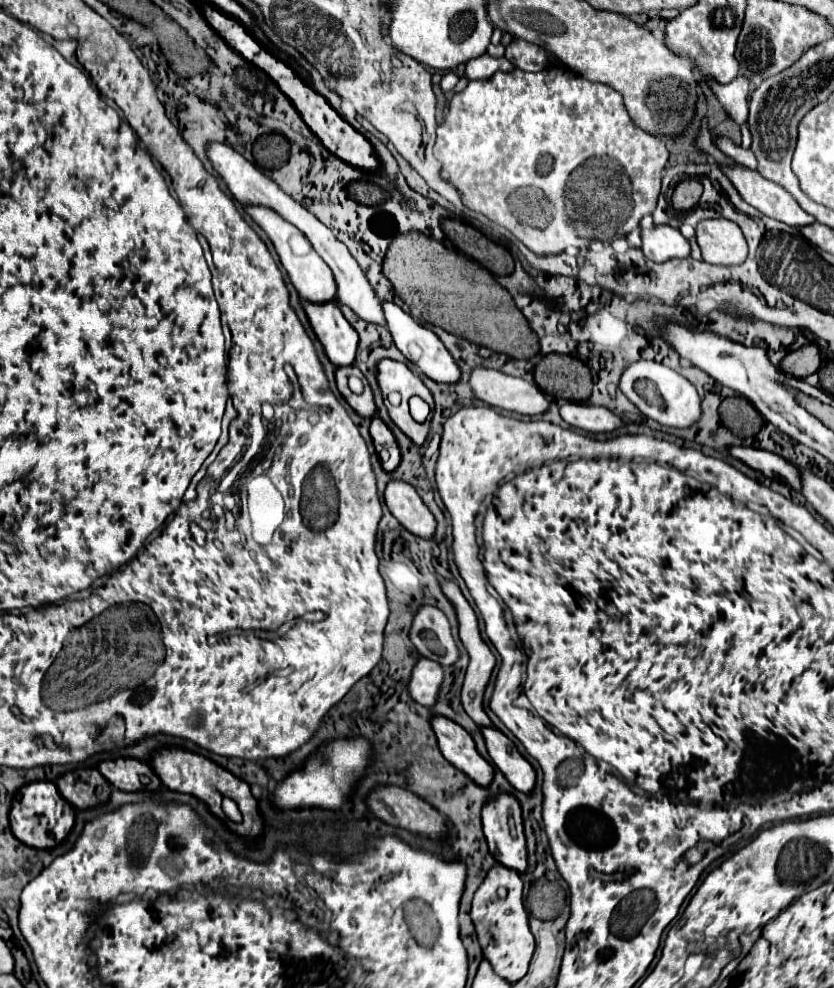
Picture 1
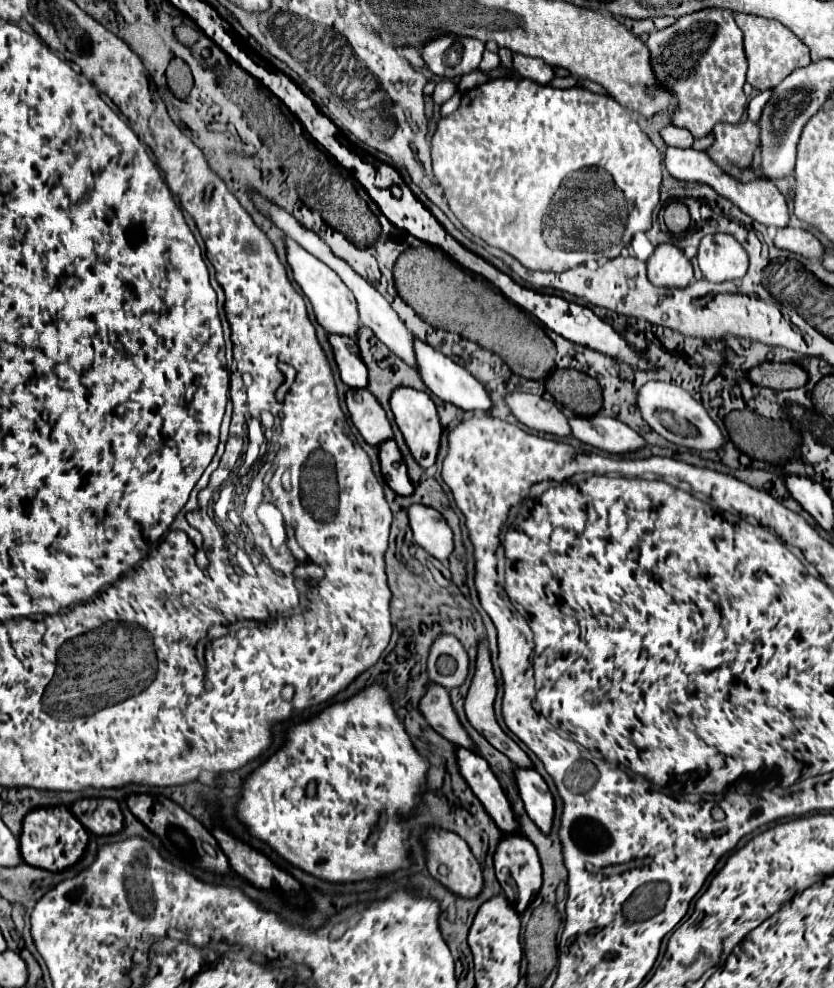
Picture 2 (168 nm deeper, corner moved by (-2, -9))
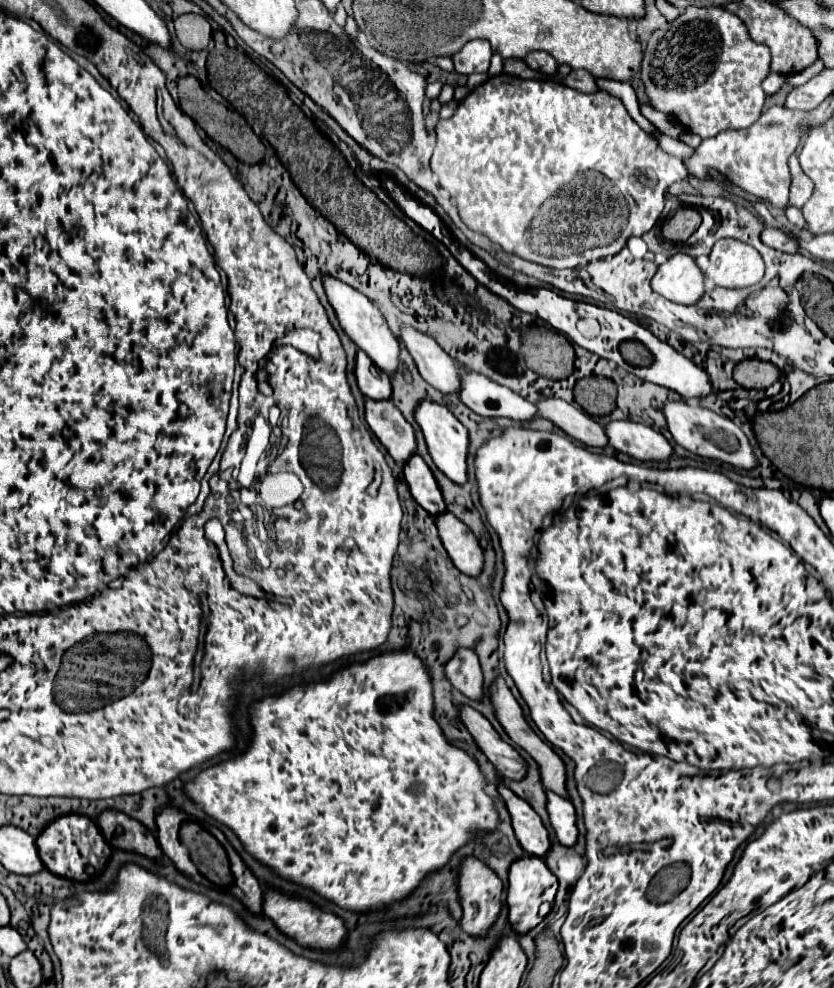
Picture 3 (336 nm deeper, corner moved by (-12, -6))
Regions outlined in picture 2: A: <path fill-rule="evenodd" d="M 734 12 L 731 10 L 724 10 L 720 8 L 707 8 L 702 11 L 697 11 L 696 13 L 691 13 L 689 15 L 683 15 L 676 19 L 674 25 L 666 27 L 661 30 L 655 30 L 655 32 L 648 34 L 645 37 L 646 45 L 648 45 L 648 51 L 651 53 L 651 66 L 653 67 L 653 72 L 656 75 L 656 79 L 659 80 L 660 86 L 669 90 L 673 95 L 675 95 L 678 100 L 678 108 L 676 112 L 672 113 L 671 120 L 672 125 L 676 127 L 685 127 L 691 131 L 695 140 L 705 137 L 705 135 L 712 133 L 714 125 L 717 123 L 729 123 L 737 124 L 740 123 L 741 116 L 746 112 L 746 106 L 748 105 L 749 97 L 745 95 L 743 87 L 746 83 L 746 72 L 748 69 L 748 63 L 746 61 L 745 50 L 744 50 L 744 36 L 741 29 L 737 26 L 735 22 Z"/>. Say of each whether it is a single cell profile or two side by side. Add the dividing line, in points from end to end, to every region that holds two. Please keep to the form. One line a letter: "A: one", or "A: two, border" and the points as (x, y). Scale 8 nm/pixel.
A: one

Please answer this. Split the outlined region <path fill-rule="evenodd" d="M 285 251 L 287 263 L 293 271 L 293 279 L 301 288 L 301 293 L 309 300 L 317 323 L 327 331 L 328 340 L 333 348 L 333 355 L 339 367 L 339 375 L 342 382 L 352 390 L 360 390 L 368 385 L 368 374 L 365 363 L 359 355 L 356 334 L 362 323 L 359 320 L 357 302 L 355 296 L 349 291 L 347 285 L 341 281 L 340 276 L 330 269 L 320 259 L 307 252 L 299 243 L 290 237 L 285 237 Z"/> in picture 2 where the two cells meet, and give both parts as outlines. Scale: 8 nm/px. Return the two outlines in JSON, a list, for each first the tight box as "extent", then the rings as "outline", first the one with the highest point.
[{"extent":[284,237,362,339],"outline":[[[285,237],[284,241],[287,263],[293,271],[293,279],[301,288],[302,295],[311,303],[317,323],[327,331],[327,334],[347,335],[348,338],[355,339],[362,323],[359,320],[357,302],[353,293],[333,269],[300,247],[299,243],[290,237]]]},{"extent":[328,334,368,390],"outline":[[[328,334],[328,338],[342,382],[352,390],[366,388],[368,374],[365,363],[359,355],[357,340],[338,334]]]}]

